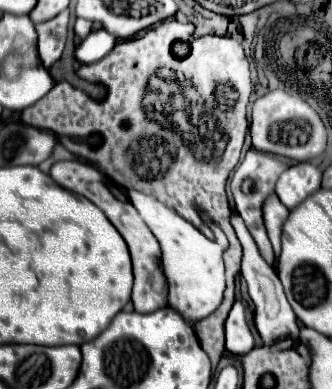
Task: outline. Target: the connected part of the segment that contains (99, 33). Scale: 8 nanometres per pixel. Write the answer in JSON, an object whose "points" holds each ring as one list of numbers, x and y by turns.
{"points":[[105,28,99,30,91,30,83,42,77,46,77,54,79,54,79,62,81,64,93,64,99,62,101,58,105,58,105,54,109,54,113,50,113,46,117,44,117,38,111,32,105,32]]}

